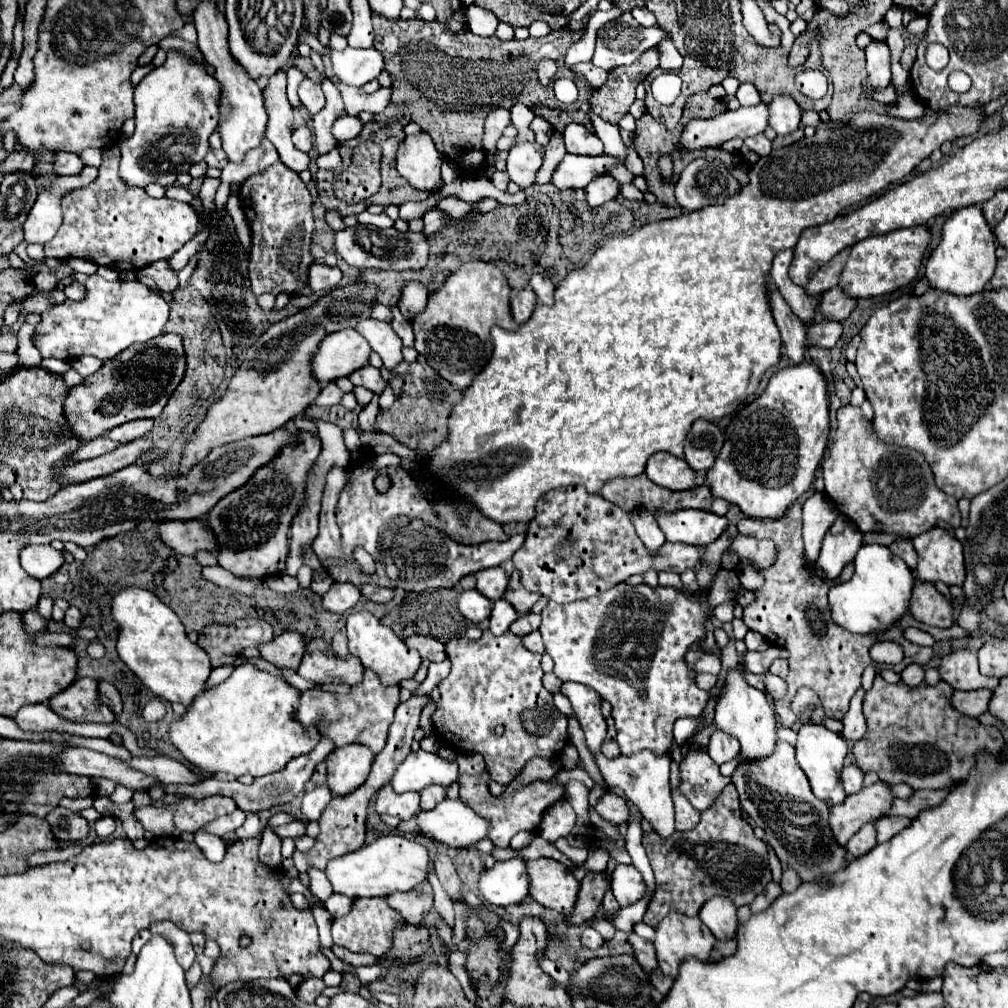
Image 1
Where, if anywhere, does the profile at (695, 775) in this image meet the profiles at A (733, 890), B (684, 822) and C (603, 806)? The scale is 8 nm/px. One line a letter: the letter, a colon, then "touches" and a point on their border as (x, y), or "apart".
A: touches (715, 798)
B: touches (688, 799)
C: apart

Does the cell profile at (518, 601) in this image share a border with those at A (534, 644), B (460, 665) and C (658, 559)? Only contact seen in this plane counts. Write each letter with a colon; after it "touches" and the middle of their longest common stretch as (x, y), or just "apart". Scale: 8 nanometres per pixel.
A: apart
B: apart
C: touches (524, 586)

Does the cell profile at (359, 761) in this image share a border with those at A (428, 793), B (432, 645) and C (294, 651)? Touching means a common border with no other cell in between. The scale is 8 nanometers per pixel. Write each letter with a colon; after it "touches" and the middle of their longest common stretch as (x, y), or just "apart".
A: apart
B: apart
C: apart

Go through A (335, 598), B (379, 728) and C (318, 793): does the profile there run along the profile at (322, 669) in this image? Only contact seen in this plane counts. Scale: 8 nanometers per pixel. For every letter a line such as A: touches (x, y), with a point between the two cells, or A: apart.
A: apart
B: touches (361, 678)
C: apart

